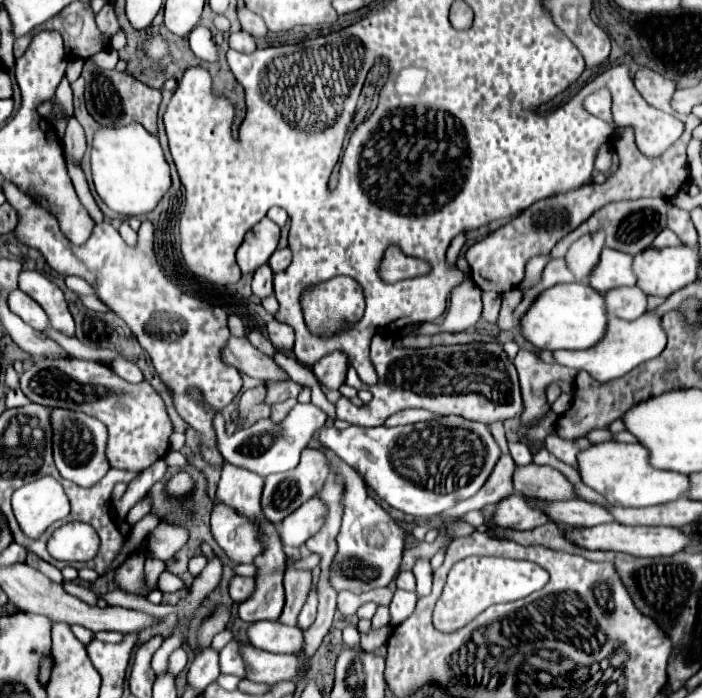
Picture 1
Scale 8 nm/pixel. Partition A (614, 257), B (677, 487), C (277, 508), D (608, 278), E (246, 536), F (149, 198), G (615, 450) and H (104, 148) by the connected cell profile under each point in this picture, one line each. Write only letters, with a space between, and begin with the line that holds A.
A D
B G
C
E
F H

